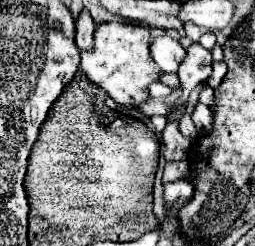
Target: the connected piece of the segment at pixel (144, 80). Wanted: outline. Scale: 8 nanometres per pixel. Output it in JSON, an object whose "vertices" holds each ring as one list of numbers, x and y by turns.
{"vertices":[[110,21,96,25,94,47,80,51,80,69,120,105,140,105,148,99,148,85,158,79,160,69,150,57,150,29,134,23]]}

